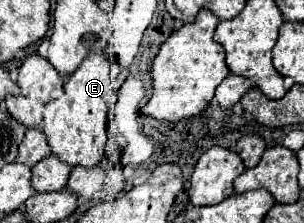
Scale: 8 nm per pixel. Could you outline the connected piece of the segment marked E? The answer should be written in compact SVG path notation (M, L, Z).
M93 52L81 66L67 78L65 94L57 102L49 104L43 120L43 134L51 146L51 154L69 166L93 168L105 156L105 144L109 140L107 124L115 106L115 94L125 82L129 72L113 62L105 52Z

